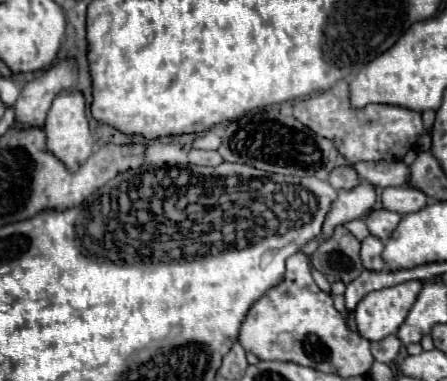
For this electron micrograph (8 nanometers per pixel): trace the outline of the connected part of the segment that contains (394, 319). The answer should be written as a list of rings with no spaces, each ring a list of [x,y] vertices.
[[[407,281],[363,297],[355,307],[359,335],[369,341],[379,341],[387,335],[393,335],[405,321],[421,287],[421,281]]]

